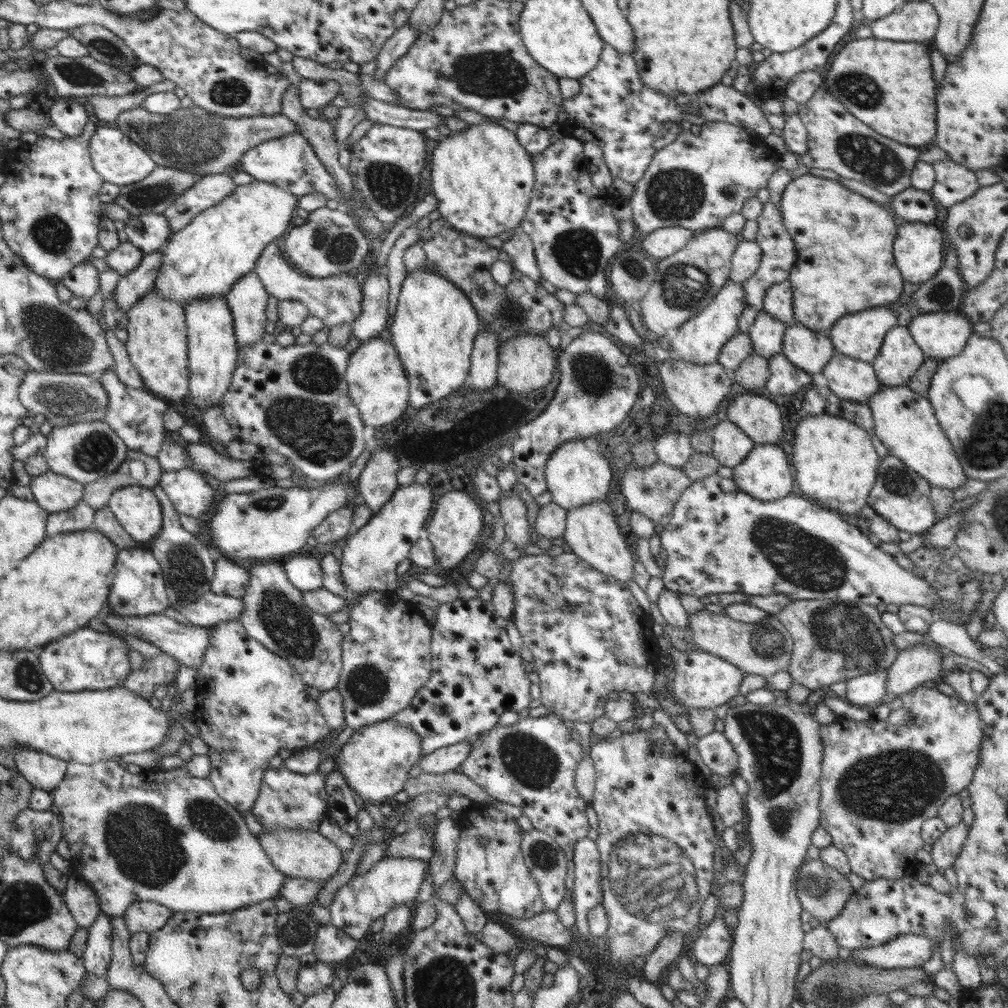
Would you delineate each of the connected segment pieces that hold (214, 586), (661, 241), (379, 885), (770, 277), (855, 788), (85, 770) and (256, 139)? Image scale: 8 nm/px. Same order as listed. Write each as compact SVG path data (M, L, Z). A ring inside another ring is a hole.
M215 557L215 574L210 582L212 593L242 598L248 590L249 580L246 565Z
M682 227L659 228L646 235L642 240L642 248L650 258L659 261L683 250L691 242L694 233Z
M382 857L368 872L355 874L348 884L336 893L335 899L329 906L332 924L340 931L346 932L348 937L362 940L370 932L371 923L392 910L399 904L415 902L416 895L424 882L424 876L429 866L420 859Z
M785 168L776 169L767 182L769 192L768 200L763 203L761 215L757 218L758 232L756 235L756 244L762 250L762 259L758 270L741 285L745 292L745 307L740 315L738 324L739 330L747 332L749 326L755 321L756 315L763 310L763 298L766 294L766 289L774 283L784 282L789 278L792 266L796 262L796 243L790 238L789 232L783 223L781 215L781 198L786 188L786 185L791 181L791 172Z
M937 683L934 686L920 685L914 690L907 692L900 696L903 706L908 708L912 714L911 726L893 726L889 722L877 720L877 717L871 716L868 720L863 722L853 721L851 719L844 719L842 722L832 722L831 724L821 725L818 732L820 732L821 741L824 745L822 757L822 770L819 785L821 788L821 797L819 800L820 818L819 826L830 833L833 845L839 848L847 856L851 872L855 872L861 876L863 880L873 881L876 878L890 878L896 880L904 876L914 875L920 863L917 860L916 852L922 849L924 841L921 837L921 826L927 818L937 816L940 806L952 797L958 794L971 783L973 772L978 766L979 752L981 749L982 721L975 707L974 702L964 702L959 700L959 697L948 696L940 693L937 689Z
M110 759L106 761L95 762L92 764L82 764L77 762L67 763L64 778L58 783L58 786L49 793L52 795L54 806L58 806L60 817L63 824L63 836L68 842L70 849L70 870L73 874L79 875L92 887L97 894L98 904L101 912L105 912L108 917L123 917L124 911L133 902L136 901L152 901L169 908L174 912L198 912L198 913L221 913L224 911L233 911L240 907L247 907L263 900L276 900L279 896L279 890L282 888L285 874L282 874L273 864L260 841L255 837L246 826L246 823L240 813L228 804L216 792L214 785L210 780L205 778L196 778L192 776L184 767L176 767L170 770L156 772L156 776L162 774L160 782L156 782L156 790L154 790L154 782L150 780L152 774L150 772L139 772L132 774L128 769L118 764L118 759Z
M195 105L192 108L178 108L174 113L166 114L165 116L162 114L152 114L145 110L144 108L136 108L126 110L120 115L116 122L114 123L116 128L120 129L124 134L128 135L128 138L132 139L132 142L135 142L142 150L145 150L148 153L148 156L152 158L152 160L157 164L157 166L170 166L172 168L177 168L178 170L187 170L188 172L195 172L195 174L199 174L199 176L206 176L210 174L222 174L227 173L226 168L232 166L232 164L236 164L243 156L246 154L248 149L252 147L258 146L261 142L272 140L273 138L281 138L285 134L296 133L297 126L295 122L292 122L288 117L283 116L282 114L276 114L273 116L242 116L242 117L228 117L228 116L218 116L218 114L210 114L206 112L206 110L202 110L202 108L198 108Z

